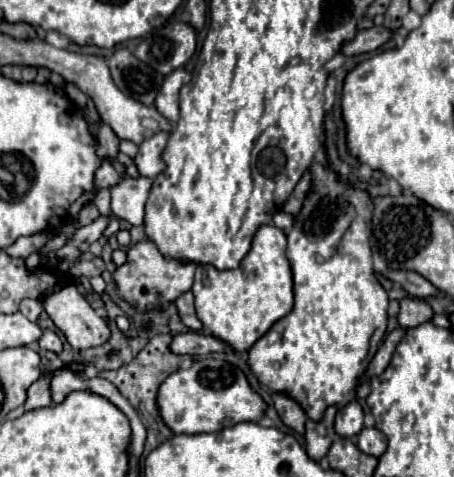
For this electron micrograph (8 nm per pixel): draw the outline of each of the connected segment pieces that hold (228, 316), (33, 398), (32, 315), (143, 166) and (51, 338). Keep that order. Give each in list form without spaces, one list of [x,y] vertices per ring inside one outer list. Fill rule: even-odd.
[[[272,224],[260,226],[248,254],[234,270],[216,270],[212,264],[198,264],[192,294],[202,324],[240,354],[248,352],[252,344],[294,306],[292,270],[286,258],[286,234]],[[250,274],[254,274],[254,280],[248,278]]]
[[[42,376],[40,380],[36,380],[36,382],[28,388],[24,408],[26,408],[26,410],[34,410],[34,408],[50,406],[50,404],[52,404],[52,400],[50,400],[50,378],[48,378],[48,376]]]
[[[24,298],[24,300],[20,302],[20,312],[22,312],[28,320],[36,322],[36,320],[38,320],[38,316],[40,316],[40,312],[42,312],[42,302],[40,302],[40,300]]]
[[[158,132],[140,144],[140,152],[134,158],[134,164],[136,164],[140,176],[154,178],[166,168],[166,164],[162,160],[162,152],[166,148],[166,142],[168,142],[168,134]]]
[[[42,330],[42,336],[40,336],[38,344],[40,344],[42,350],[52,350],[52,352],[58,352],[58,354],[62,352],[62,340],[52,330]]]

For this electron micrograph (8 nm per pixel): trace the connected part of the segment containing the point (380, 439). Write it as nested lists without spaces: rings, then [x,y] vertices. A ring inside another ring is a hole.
[[[362,428],[360,436],[358,436],[358,448],[376,458],[380,458],[384,454],[386,444],[388,444],[388,440],[378,428]]]

